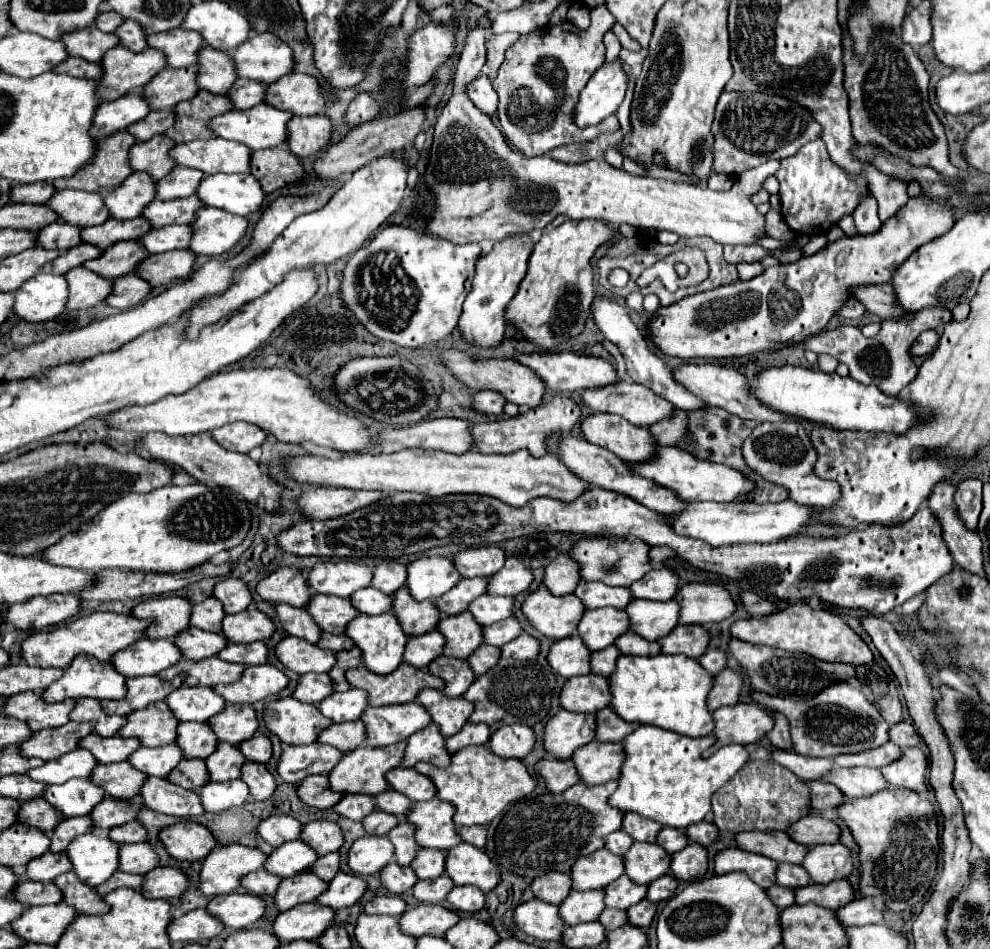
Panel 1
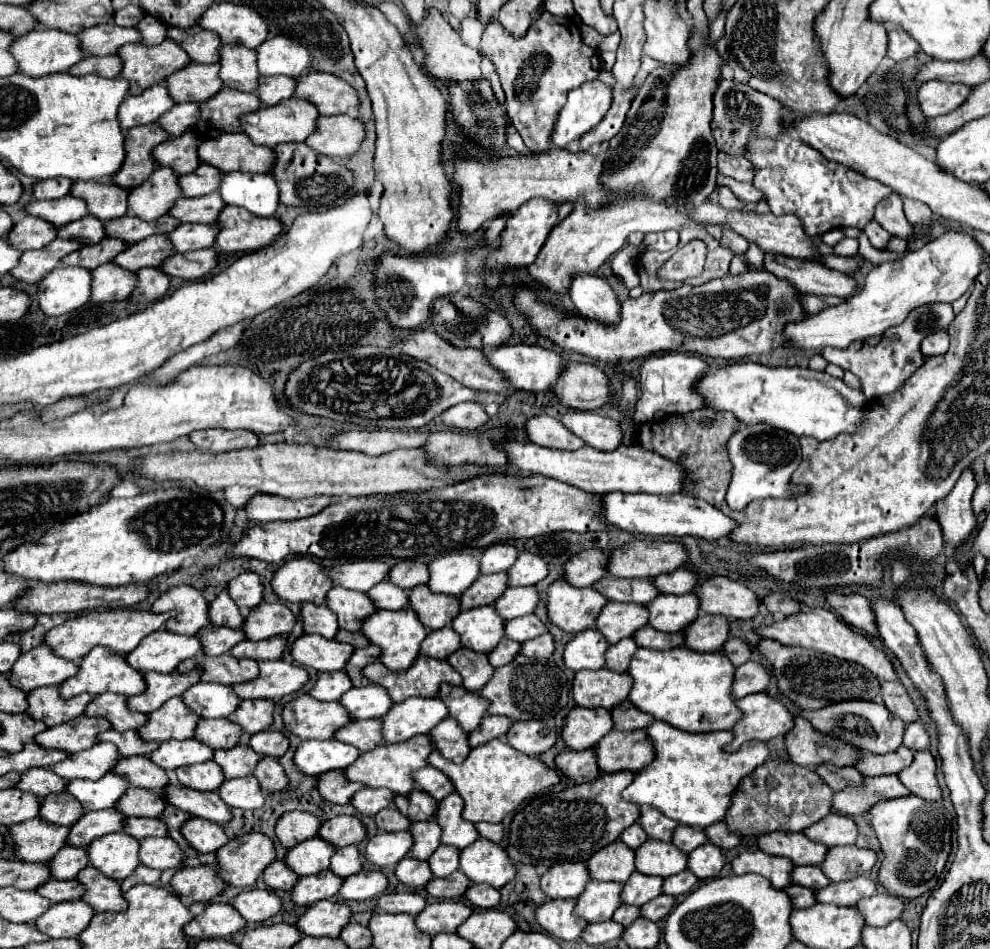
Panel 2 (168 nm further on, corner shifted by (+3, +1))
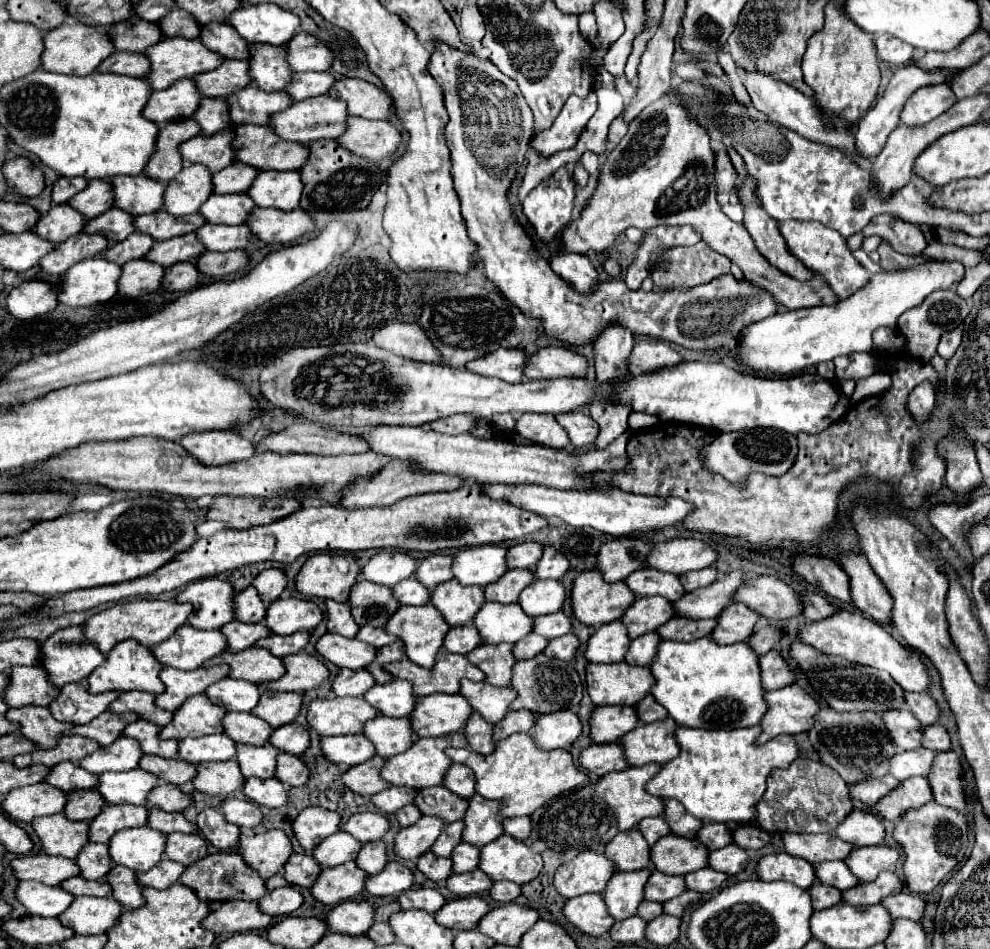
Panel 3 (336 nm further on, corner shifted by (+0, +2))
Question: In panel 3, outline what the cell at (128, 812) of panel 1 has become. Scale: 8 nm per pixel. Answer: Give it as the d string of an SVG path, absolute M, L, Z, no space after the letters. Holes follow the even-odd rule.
M160 783L148 797L148 807L162 807L166 811L184 811L192 803L192 793L186 793L178 785Z

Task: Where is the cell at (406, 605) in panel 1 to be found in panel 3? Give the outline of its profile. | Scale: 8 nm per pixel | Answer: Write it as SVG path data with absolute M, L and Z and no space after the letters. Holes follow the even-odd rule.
M456 579L440 583L432 591L432 605L442 611L452 627L468 625L484 605L484 587L460 585Z

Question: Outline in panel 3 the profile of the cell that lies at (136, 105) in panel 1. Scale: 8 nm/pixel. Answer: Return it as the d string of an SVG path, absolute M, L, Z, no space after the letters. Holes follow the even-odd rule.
M180 79L180 83L176 83L176 87L168 87L164 91L154 91L144 113L154 123L164 125L164 123L170 123L176 119L192 117L200 105L200 101L202 101L202 95L198 93L194 79Z

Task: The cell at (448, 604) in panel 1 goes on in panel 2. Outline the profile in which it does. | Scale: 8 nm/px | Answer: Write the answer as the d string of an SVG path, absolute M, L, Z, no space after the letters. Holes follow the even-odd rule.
M505 572L499 574L489 574L489 576L479 576L461 596L461 610L471 610L477 606L487 606L493 604L493 600L505 590Z

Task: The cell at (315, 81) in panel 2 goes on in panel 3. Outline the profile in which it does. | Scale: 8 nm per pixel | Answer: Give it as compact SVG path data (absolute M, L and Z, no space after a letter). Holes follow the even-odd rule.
M340 79L336 87L330 91L332 97L344 99L348 103L348 113L358 115L364 119L388 119L394 113L394 101L392 97L364 81L364 79Z

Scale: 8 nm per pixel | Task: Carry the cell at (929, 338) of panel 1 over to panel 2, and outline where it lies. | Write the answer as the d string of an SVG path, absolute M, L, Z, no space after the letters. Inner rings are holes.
M945 330L933 332L921 342L921 352L923 352L925 358L937 356L937 354L945 354L947 348L949 348L949 336L947 336Z

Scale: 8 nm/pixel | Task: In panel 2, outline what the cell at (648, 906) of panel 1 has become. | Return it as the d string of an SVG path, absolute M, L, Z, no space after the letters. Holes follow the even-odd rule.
M661 894L661 896L657 896L651 902L641 906L641 916L651 920L651 922L661 922L671 912L673 906L675 906L675 898Z

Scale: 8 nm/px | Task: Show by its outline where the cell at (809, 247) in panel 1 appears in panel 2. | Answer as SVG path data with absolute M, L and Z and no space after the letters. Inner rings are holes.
M843 238L841 242L837 242L833 246L833 254L837 254L837 256L853 256L853 254L857 254L857 248L859 248L859 244L857 244L855 238Z

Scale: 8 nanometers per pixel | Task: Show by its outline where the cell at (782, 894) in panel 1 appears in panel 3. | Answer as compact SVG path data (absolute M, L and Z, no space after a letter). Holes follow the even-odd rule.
M816 881L810 889L810 895L812 895L812 903L814 903L814 911L820 911L820 909L828 909L828 907L834 907L836 903L842 901L842 893L834 887L828 887L820 881Z

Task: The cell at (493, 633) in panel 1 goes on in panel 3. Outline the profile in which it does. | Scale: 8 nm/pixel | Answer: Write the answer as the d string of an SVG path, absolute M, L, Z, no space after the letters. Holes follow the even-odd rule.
M562 611L552 613L552 615L542 615L534 623L536 623L534 633L544 635L548 639L562 637L562 635L566 635L566 633L572 631L572 617L566 615L566 613L562 613Z

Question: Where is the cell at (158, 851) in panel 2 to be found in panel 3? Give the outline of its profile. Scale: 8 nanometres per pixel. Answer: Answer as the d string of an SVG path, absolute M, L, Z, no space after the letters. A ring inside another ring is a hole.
M170 833L168 835L168 847L166 857L184 865L196 863L208 855L206 839L198 833L184 835L184 833Z

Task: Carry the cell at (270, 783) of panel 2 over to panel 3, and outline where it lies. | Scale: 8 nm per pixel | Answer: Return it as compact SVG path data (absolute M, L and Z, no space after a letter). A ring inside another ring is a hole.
M280 753L278 767L276 767L276 777L282 783L288 783L290 787L304 785L310 777L310 769L302 761L302 757L292 755L292 753Z

